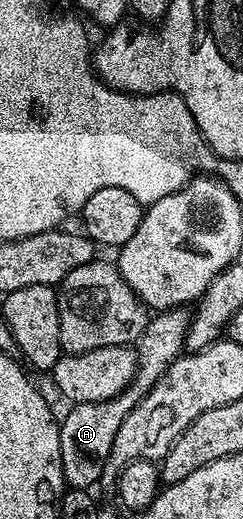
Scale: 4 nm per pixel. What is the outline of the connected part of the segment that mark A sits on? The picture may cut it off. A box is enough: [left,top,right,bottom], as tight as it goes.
[60,308,190,491]

